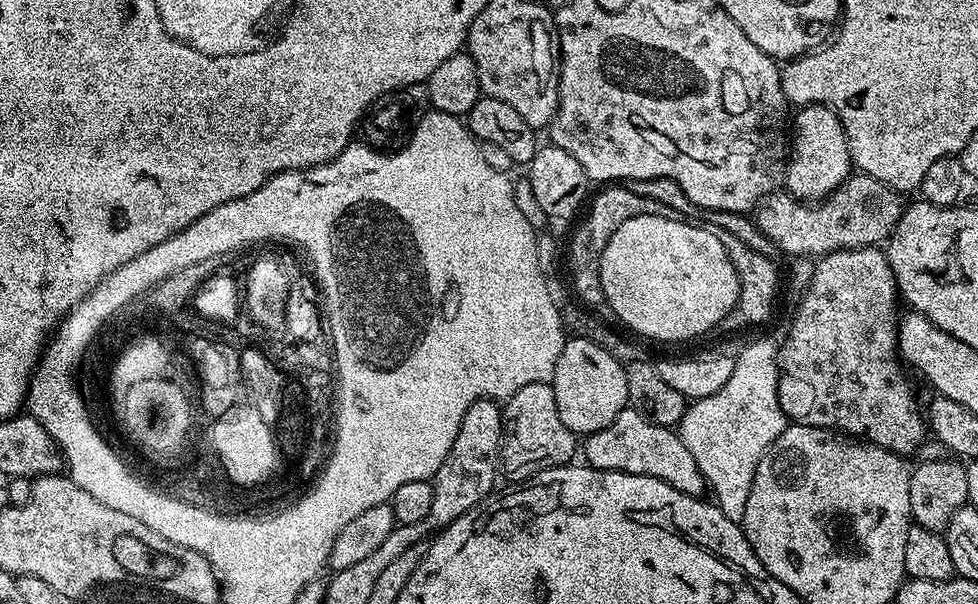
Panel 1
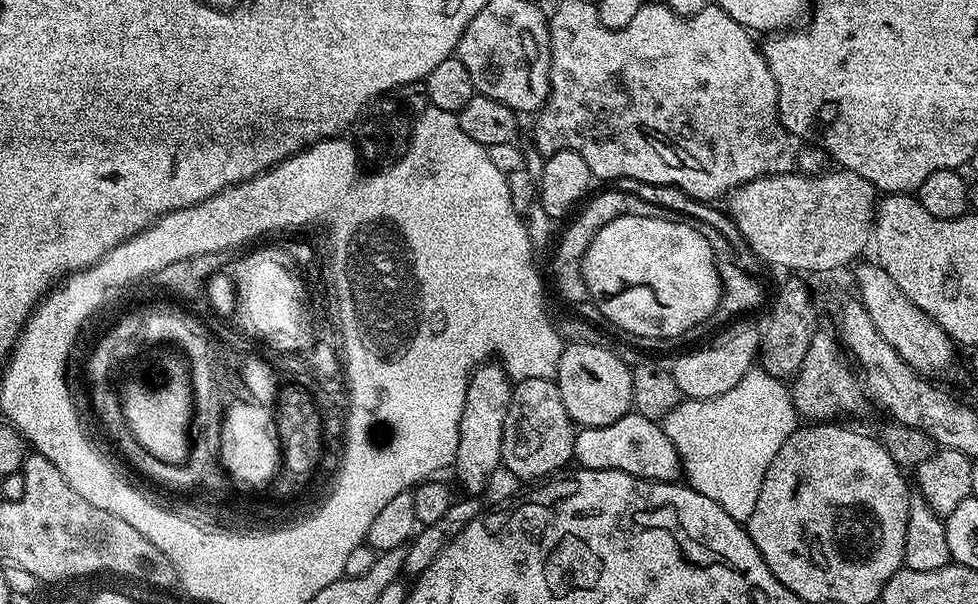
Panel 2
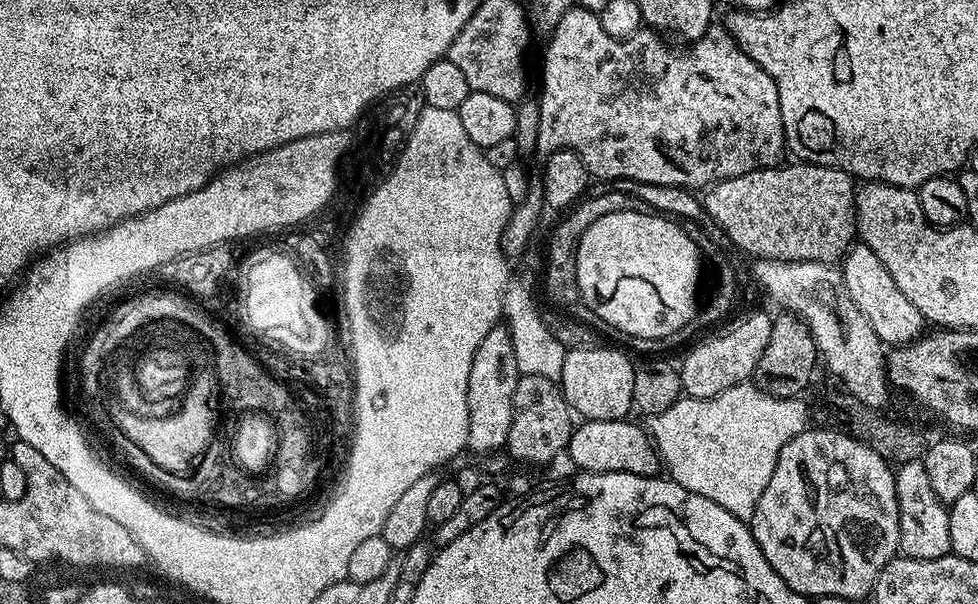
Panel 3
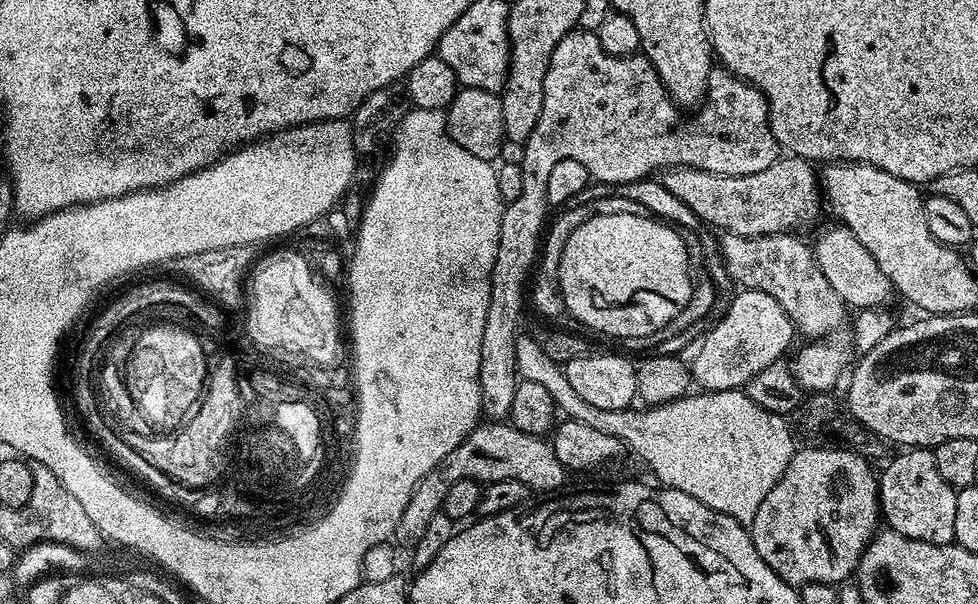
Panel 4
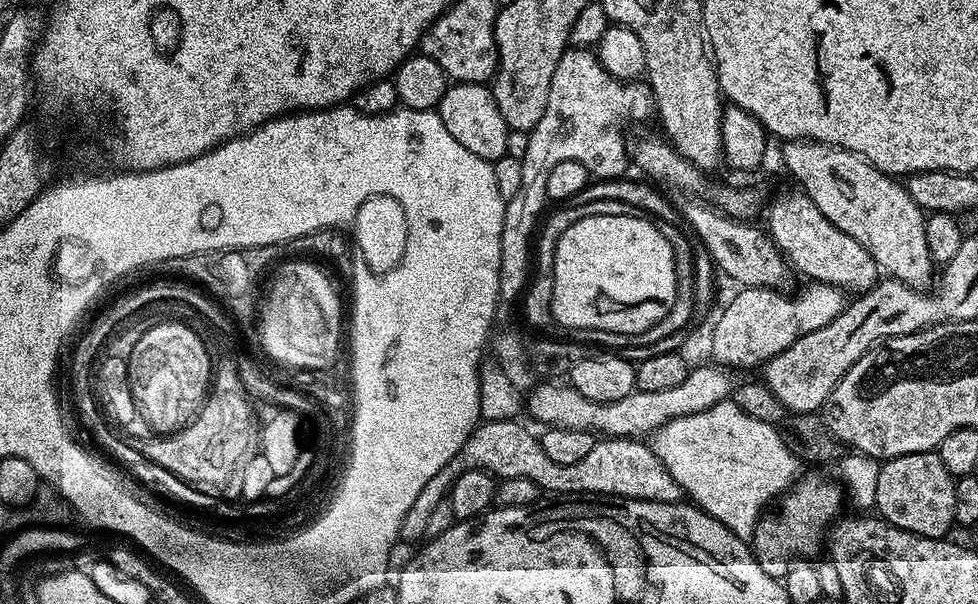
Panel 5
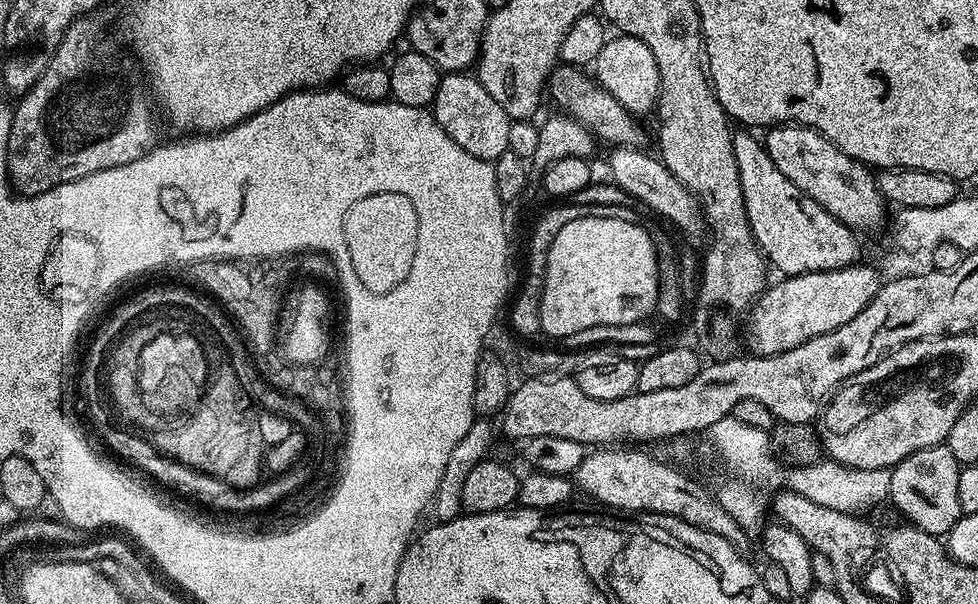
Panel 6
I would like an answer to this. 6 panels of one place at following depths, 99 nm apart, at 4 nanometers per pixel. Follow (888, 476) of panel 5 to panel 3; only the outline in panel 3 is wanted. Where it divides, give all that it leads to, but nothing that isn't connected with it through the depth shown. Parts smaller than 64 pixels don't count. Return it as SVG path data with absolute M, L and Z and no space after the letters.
M923 459L906 462L895 469L898 494L898 526L900 527L900 552L910 558L933 560L949 555L950 518L948 508L934 494L930 478L926 478Z

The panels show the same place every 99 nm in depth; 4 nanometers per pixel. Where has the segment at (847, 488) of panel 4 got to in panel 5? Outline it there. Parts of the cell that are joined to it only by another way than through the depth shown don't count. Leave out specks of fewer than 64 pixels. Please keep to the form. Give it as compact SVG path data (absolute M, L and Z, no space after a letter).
M808 476L805 480L797 479L775 505L776 512L769 511L756 521L750 547L762 570L766 570L766 574L777 578L783 577L789 562L797 558L812 558L819 550L820 543L823 540L825 543L826 529L841 515L841 485L837 484L831 484L820 476Z

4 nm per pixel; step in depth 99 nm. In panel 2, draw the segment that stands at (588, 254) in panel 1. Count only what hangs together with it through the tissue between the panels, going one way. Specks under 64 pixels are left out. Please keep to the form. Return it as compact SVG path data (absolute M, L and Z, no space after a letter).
M609 190L609 192L600 192L596 197L594 196L567 221L569 224L565 228L563 225L554 244L556 253L552 256L552 280L556 283L561 298L569 300L572 304L580 304L588 296L588 287L584 284L584 275L582 274L582 262L586 250L590 250L590 242L594 242L594 234L598 234L598 230L602 226L606 226L606 222L614 222L614 218L622 218L623 216L665 215L662 206L653 206L650 202L642 202L642 198L634 198L634 194L622 194L615 190Z

